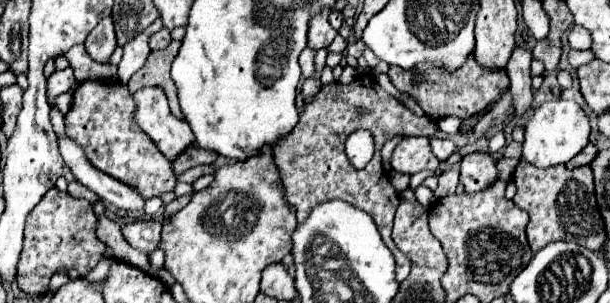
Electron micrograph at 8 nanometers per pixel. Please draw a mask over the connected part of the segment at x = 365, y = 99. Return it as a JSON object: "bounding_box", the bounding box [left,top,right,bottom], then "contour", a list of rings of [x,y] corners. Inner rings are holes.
{"bounding_box":[275,74,439,282],"contour":[[[367,74],[357,76],[349,86],[343,86],[339,82],[323,86],[319,94],[313,96],[313,100],[305,102],[303,114],[299,116],[295,130],[275,148],[275,164],[279,166],[279,180],[283,184],[285,198],[297,210],[299,222],[307,218],[313,206],[333,198],[363,208],[367,214],[373,216],[383,242],[393,252],[397,262],[397,282],[403,282],[411,270],[411,262],[403,252],[399,252],[399,248],[391,240],[391,226],[395,210],[399,206],[399,194],[391,184],[387,184],[387,180],[381,180],[381,148],[393,136],[433,136],[435,132],[439,132],[435,120],[409,112],[395,98],[389,98],[389,94],[379,88],[375,78]],[[357,128],[369,130],[375,138],[373,160],[363,170],[353,168],[345,156],[345,138]]]}

